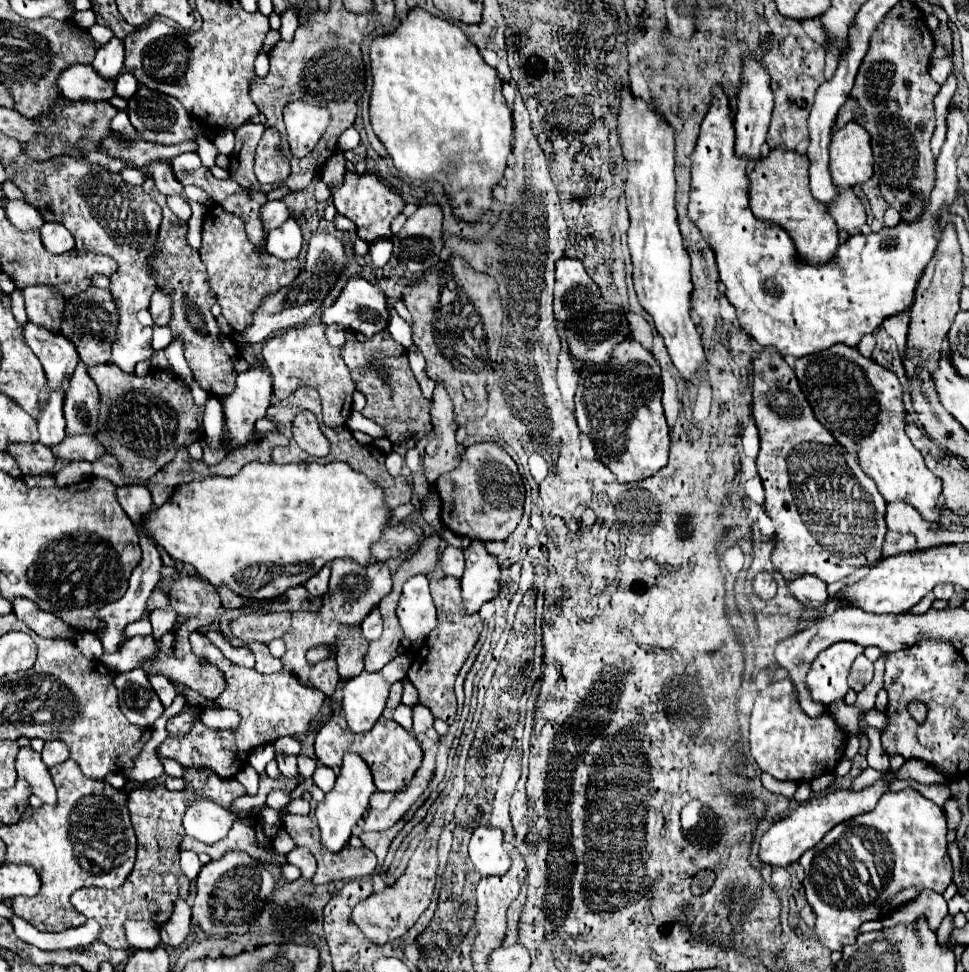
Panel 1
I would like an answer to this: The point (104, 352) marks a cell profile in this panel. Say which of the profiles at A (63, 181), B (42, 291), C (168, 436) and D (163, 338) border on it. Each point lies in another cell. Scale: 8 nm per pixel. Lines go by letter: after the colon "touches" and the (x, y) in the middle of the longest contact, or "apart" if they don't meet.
A: touches (118, 322)
B: touches (62, 315)
C: touches (99, 363)
D: apart

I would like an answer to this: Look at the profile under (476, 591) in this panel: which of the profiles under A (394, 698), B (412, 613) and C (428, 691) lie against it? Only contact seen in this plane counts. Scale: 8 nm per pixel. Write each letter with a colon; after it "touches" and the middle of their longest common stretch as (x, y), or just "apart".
A: apart
B: apart
C: touches (461, 602)

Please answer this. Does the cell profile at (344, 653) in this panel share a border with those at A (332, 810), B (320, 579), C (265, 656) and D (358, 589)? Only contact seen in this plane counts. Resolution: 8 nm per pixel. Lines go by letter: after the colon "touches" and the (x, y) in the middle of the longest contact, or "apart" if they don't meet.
A: apart
B: apart
C: apart
D: touches (335, 658)

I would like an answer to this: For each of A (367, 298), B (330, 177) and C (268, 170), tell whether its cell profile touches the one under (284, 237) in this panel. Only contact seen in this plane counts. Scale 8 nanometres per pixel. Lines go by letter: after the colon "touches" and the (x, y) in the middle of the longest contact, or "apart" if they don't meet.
A: apart
B: apart
C: apart

